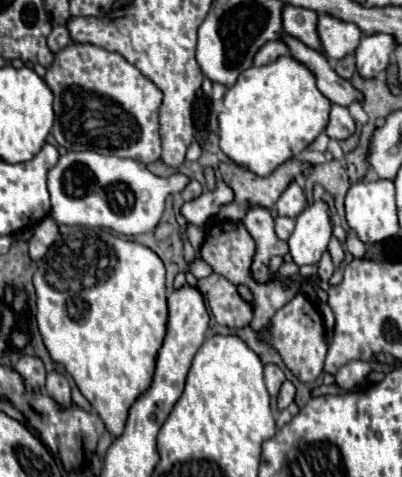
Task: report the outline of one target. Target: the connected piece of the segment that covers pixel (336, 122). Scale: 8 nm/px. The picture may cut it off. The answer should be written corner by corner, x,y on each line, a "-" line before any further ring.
332,104
330,120
328,120
328,126
326,126
326,134
330,138
334,138
334,140
344,140
352,132
354,132
354,120
352,120
348,108

